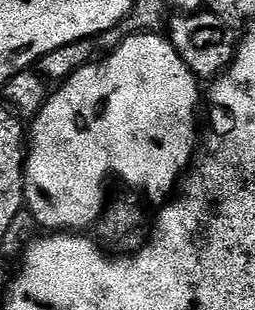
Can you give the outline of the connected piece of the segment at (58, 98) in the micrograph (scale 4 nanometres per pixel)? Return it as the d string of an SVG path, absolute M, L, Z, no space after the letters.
M140 32L135 36L130 36L126 41L126 46L121 46L115 51L107 53L103 57L104 61L93 62L82 66L69 80L63 81L60 88L51 93L48 101L42 106L42 110L36 119L30 124L30 139L26 144L26 159L24 162L24 203L27 211L32 211L32 216L44 227L44 230L55 230L60 234L72 234L77 230L88 230L97 223L101 213L106 207L104 201L103 184L111 176L117 176L120 180L125 180L132 188L137 188L140 192L145 192L152 200L164 202L177 191L182 177L188 171L197 151L198 151L198 132L196 136L196 111L202 108L202 87L201 81L182 62L178 50L169 42L167 35L157 34L156 32Z

